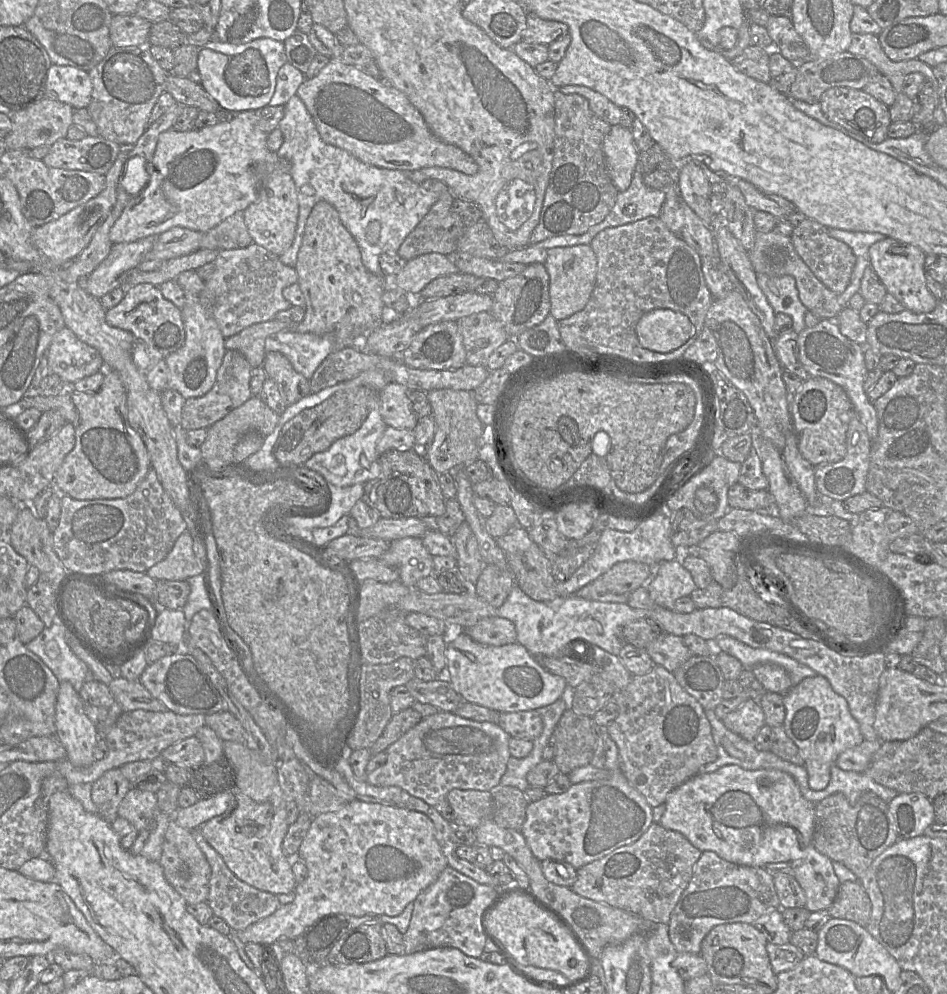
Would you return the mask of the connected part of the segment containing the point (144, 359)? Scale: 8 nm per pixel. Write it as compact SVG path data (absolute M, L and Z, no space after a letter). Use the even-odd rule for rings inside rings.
M142 283L126 288L124 298L116 306L106 310L105 319L110 326L133 334L133 361L138 369L147 373L159 360L180 349L185 342L182 310L165 299L160 288Z

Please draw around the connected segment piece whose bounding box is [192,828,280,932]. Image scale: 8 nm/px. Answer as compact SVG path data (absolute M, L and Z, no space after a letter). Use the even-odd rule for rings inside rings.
M200 828L192 830L192 835L211 867L209 894L206 902L215 916L222 918L234 932L243 930L276 911L280 906L276 895L259 890L237 878L219 853L205 840Z

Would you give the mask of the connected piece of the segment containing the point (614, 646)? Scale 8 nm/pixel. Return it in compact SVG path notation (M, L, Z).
M517 585L513 586L504 603L496 609L497 617L510 620L516 628L517 643L523 645L535 658L539 657L571 657L573 653L567 648L568 643L581 641L586 645L595 645L618 657L623 642L620 639L621 628L632 621L647 618L647 611L632 608L627 603L609 603L586 600L575 595L558 599L554 602L541 602L531 599Z

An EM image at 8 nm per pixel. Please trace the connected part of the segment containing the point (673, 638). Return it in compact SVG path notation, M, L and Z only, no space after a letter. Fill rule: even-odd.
M663 633L653 640L646 652L654 664L672 673L692 656L682 637L669 633Z

